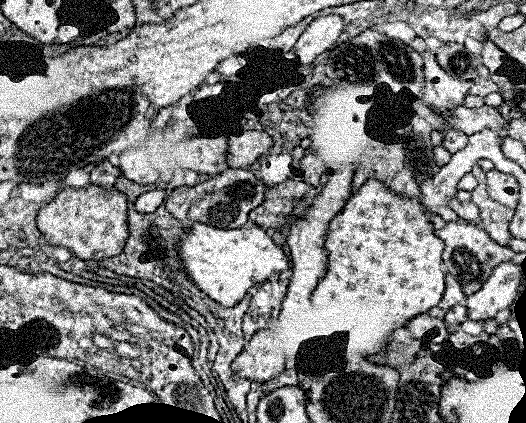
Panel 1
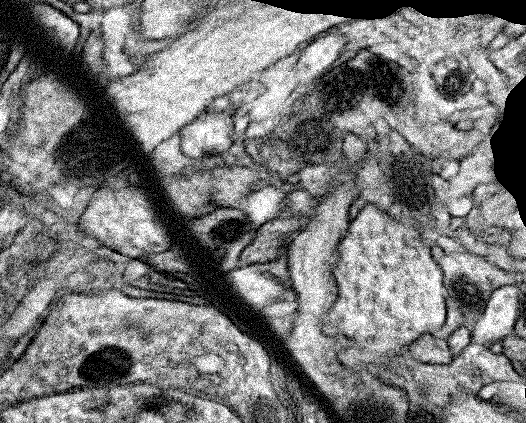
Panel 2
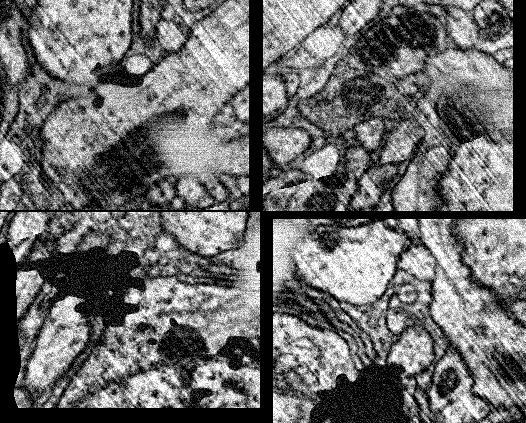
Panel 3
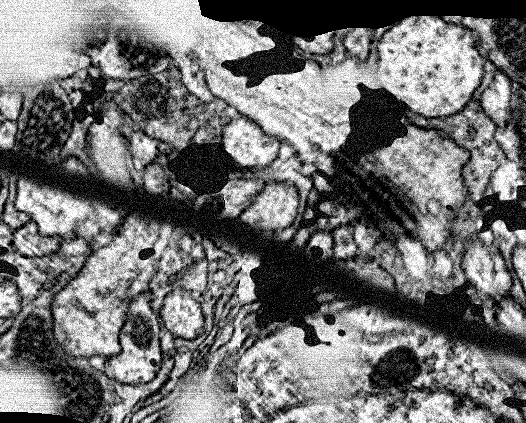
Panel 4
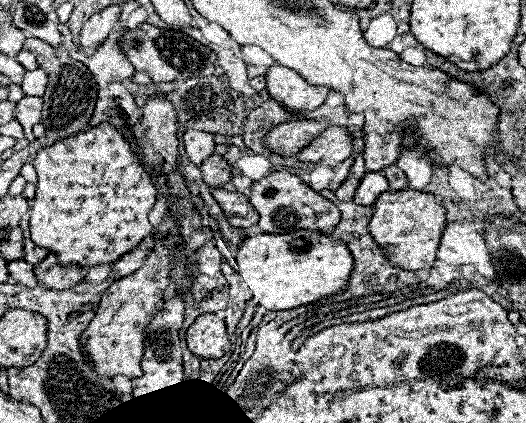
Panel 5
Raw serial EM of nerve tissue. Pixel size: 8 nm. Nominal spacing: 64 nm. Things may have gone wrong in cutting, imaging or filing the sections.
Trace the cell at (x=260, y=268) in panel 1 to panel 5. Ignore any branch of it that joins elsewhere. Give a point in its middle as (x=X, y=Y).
(x=283, y=272)

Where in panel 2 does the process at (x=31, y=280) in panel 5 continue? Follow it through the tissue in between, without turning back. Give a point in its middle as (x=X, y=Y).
(x=461, y=337)

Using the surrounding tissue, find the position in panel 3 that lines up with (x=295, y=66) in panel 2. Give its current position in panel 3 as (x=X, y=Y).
(x=332, y=30)

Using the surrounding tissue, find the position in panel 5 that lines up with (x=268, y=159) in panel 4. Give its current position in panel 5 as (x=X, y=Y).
(x=313, y=108)

